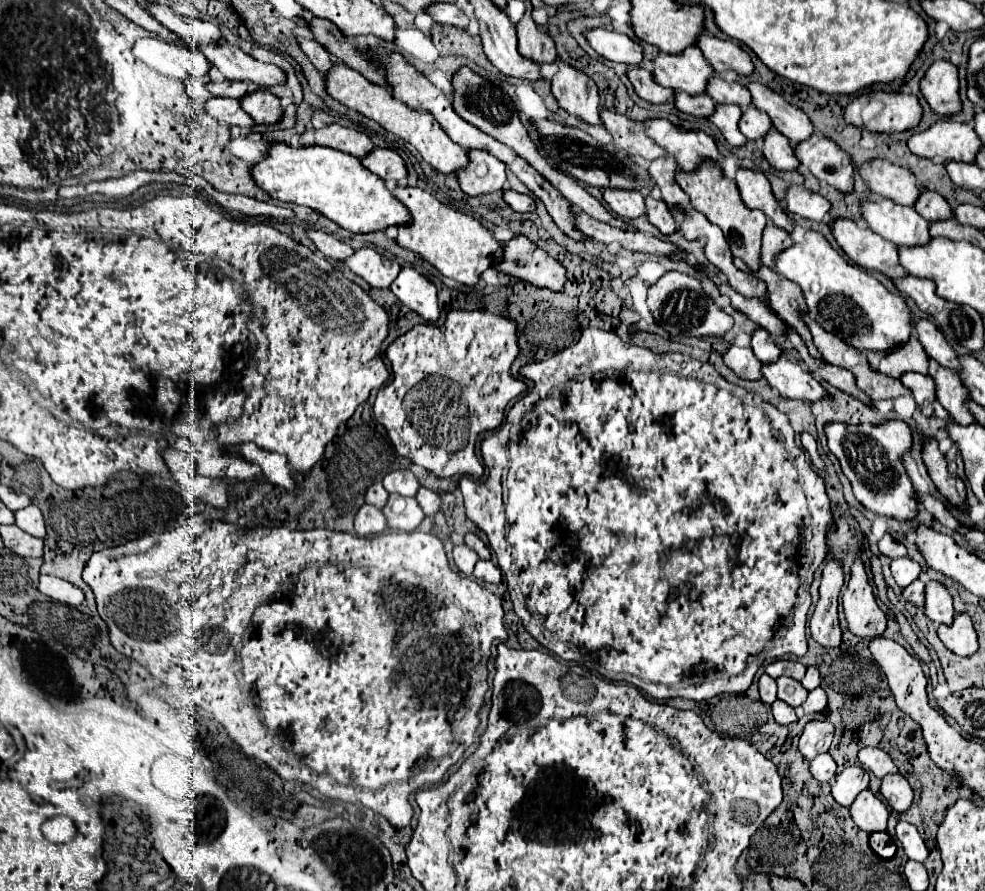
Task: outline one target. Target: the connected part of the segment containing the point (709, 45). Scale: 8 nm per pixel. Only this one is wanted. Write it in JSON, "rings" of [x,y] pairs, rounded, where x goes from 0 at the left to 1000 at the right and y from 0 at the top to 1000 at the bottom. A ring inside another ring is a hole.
{"rings":[[[715,35],[709,44],[709,53],[713,55],[715,64],[721,68],[725,80],[745,80],[749,84],[763,84],[763,66],[761,62],[751,55],[745,46],[733,46],[729,42],[719,42]]]}

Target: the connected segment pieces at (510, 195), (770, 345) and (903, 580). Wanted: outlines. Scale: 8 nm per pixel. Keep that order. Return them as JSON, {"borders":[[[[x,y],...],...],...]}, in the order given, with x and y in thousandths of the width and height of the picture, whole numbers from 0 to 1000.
{"borders":[[[[512,214],[512,223],[514,228],[522,235],[522,237],[528,237],[528,239],[534,239],[534,237],[544,237],[544,228],[540,221],[536,219],[530,219],[530,217],[524,217],[524,214]]],[[[768,369],[763,376],[763,394],[774,407],[788,407],[792,403],[792,389],[782,380],[780,371]]],[[[914,625],[914,627],[908,627],[904,632],[904,641],[906,641],[906,648],[908,652],[918,661],[922,659],[926,652],[932,650],[934,645],[934,634],[930,630],[926,630],[924,625]]]]}

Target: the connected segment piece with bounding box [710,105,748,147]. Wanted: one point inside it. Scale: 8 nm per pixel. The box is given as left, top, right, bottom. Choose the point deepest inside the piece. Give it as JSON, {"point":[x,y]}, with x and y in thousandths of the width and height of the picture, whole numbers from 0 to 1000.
{"point":[737,131]}

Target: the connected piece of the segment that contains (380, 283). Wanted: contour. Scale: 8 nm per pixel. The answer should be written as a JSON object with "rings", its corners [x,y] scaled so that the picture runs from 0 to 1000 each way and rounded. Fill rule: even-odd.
{"rings":[[[376,277],[359,282],[355,288],[349,291],[349,295],[351,300],[355,300],[355,304],[365,309],[376,322],[384,322],[384,324],[396,322],[396,318],[402,313],[402,309],[408,302],[404,295],[404,304],[402,304],[402,291],[398,293]]]}

